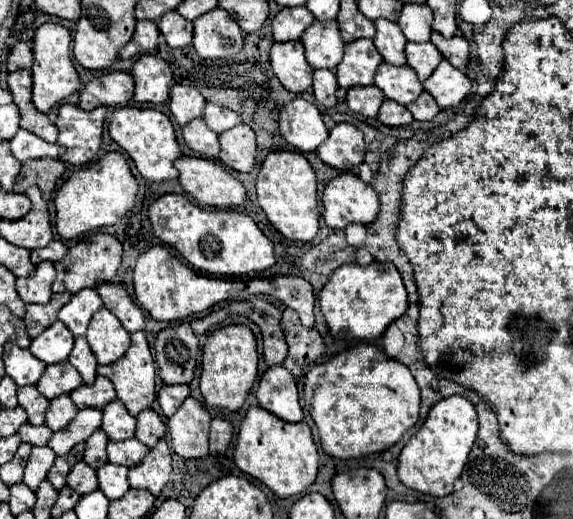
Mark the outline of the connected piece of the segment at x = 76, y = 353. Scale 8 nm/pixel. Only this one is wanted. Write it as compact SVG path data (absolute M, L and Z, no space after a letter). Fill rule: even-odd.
M77 337L75 339L75 347L69 355L69 363L81 373L85 385L91 385L97 377L95 369L97 369L97 359L93 355L93 351L89 349L89 343L85 337Z

